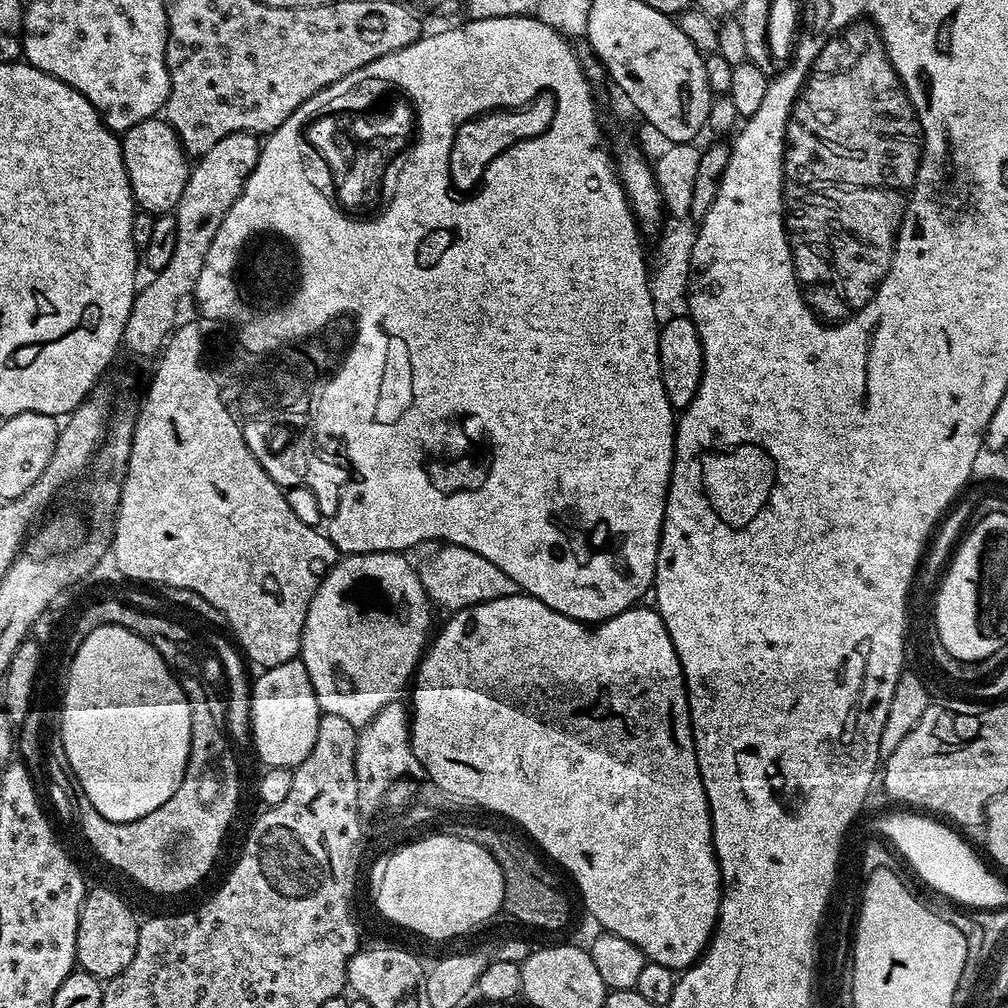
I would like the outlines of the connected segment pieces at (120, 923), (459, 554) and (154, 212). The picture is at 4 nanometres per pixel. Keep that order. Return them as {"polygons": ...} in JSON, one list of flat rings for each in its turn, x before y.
{"polygons":[[[96,888,87,893,84,905,78,918,78,942,76,943,76,962,83,971,94,974,101,982,113,980,134,959,134,950,138,950,138,934,140,924,134,913,128,909,128,904,116,892,108,888]],[[453,544,441,545,430,558,421,565,417,565,417,572,421,586,427,593,429,601,448,612,460,611,472,608,474,605,486,601,494,601,495,598,510,597,519,593,519,588,508,574,502,569,487,561,480,554,472,550]],[[153,118,130,126,130,130,122,133,120,149,135,207,154,217,175,213,178,198,182,198,182,190,186,190,190,157,167,120]]]}

